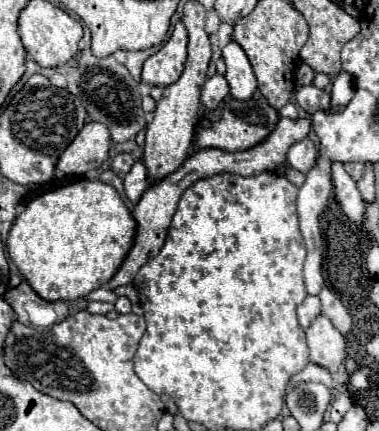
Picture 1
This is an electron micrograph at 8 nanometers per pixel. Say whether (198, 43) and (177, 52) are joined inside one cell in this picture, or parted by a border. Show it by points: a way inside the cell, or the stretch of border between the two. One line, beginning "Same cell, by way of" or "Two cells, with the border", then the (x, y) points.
Two cells, with the border (163, 88), (172, 85), (179, 79), (183, 74), (187, 60), (188, 33), (181, 21)

